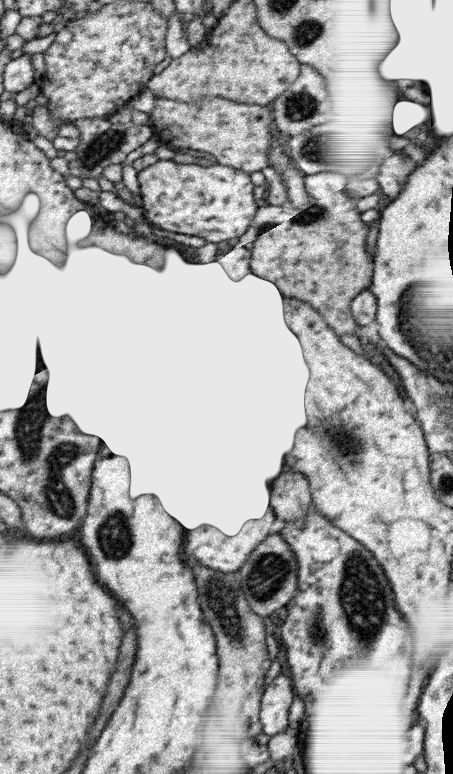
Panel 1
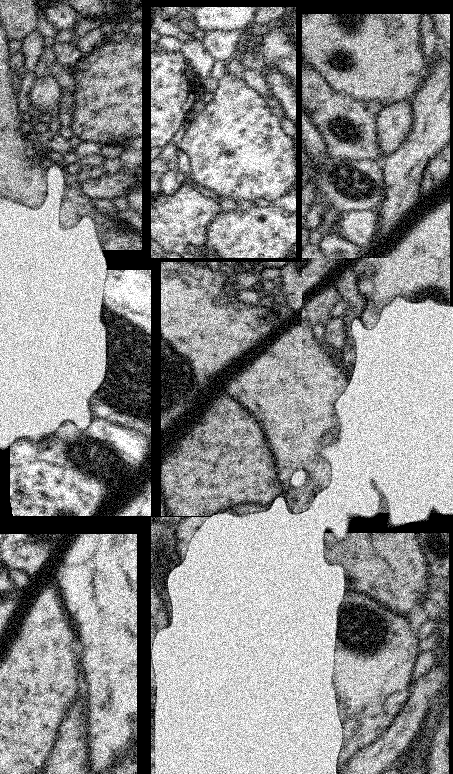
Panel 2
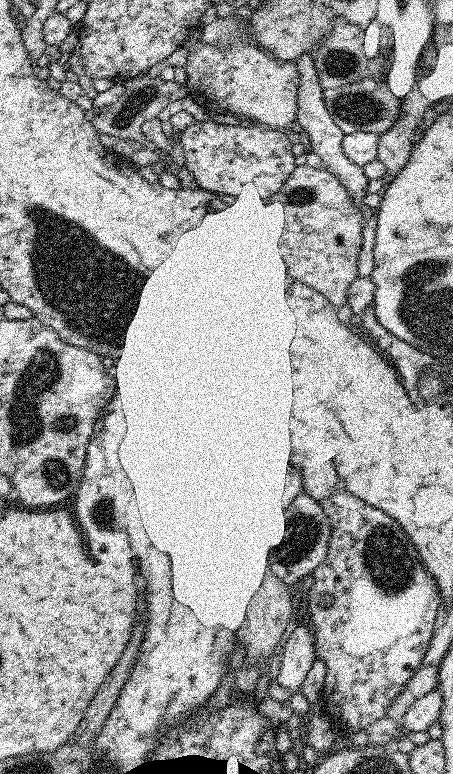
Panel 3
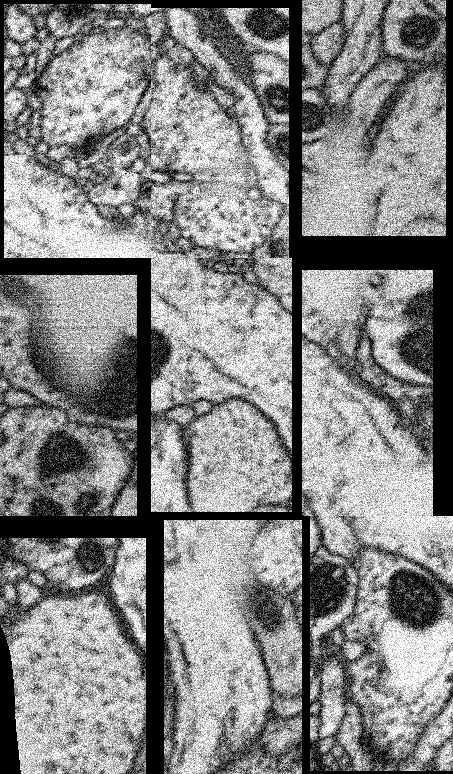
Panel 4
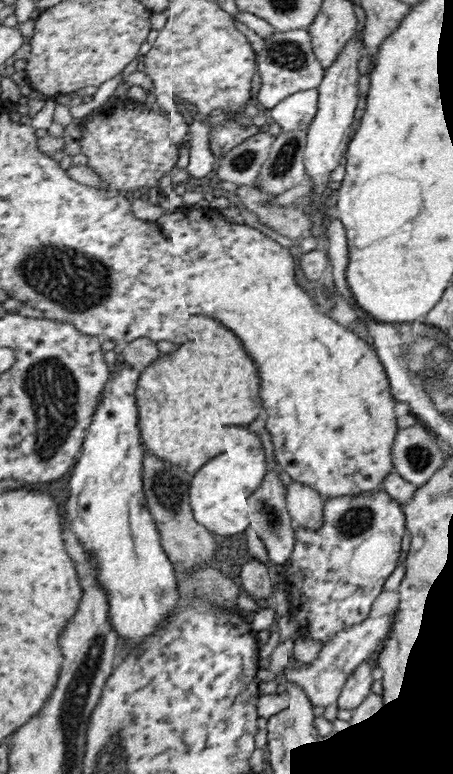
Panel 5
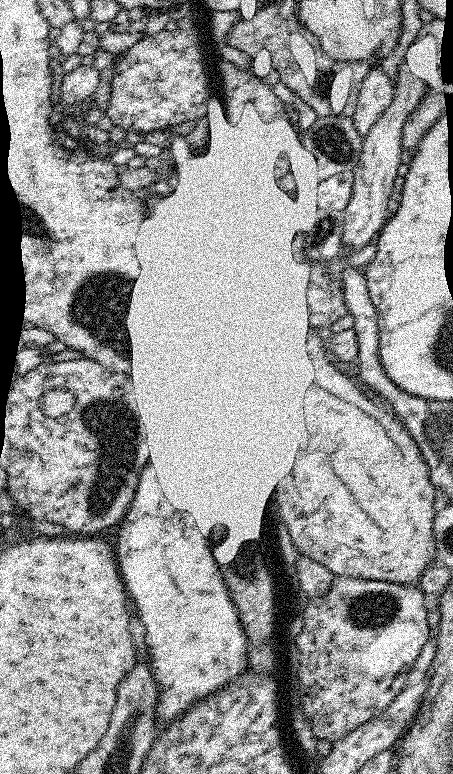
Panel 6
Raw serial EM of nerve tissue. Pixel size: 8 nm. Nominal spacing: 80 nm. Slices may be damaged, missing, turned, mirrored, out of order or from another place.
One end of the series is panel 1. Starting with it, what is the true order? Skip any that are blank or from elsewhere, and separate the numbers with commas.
1, 3, 4, 2, 6, 5

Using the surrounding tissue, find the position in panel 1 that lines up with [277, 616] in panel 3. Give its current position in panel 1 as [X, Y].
[256, 652]

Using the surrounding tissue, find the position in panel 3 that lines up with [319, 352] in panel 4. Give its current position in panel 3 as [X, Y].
[323, 304]

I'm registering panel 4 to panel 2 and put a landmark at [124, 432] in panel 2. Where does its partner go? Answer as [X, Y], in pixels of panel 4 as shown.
[98, 426]

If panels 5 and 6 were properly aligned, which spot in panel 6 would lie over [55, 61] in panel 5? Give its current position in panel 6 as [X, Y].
[134, 103]

